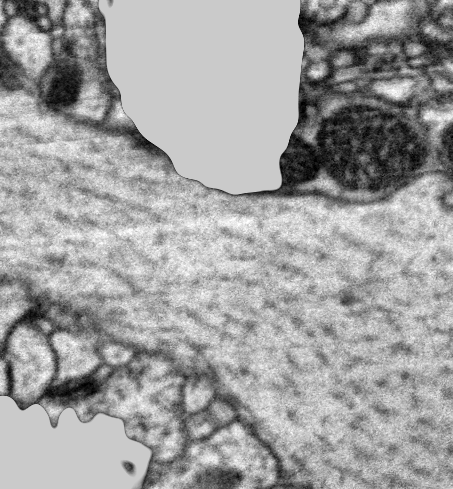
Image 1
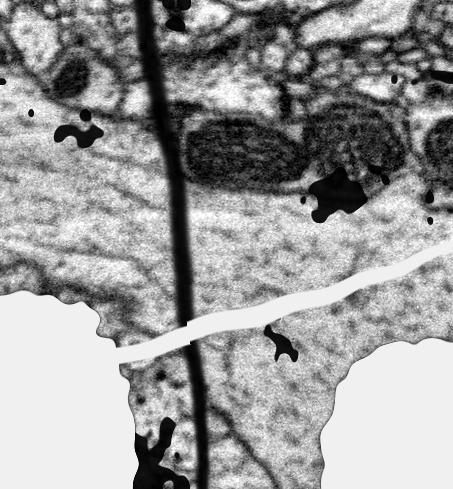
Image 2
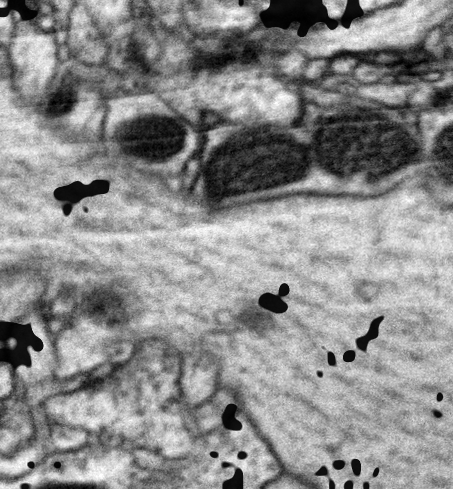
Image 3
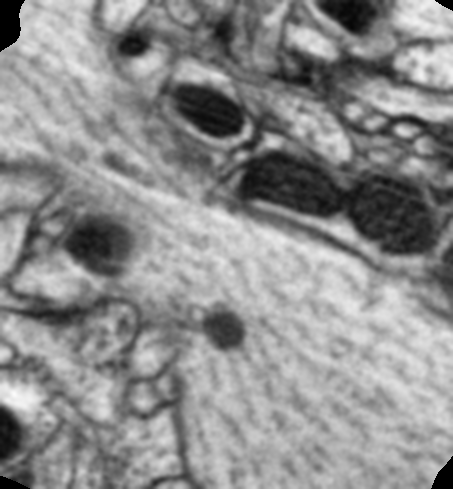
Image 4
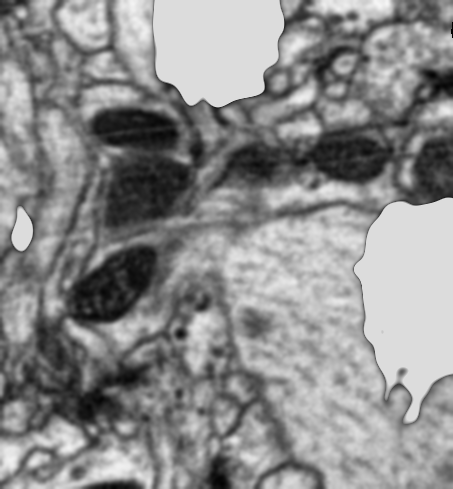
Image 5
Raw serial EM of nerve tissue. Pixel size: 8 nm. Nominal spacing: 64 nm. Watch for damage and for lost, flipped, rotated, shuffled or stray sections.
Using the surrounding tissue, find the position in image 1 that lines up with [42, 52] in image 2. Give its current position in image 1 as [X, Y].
[36, 65]

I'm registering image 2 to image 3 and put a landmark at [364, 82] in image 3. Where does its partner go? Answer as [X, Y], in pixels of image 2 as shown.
[350, 74]

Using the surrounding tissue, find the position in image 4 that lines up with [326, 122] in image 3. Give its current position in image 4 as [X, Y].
[370, 178]

